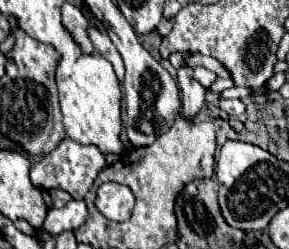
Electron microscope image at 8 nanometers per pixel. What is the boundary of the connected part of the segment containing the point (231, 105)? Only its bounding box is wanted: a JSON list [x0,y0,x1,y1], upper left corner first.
[206,91,246,115]

